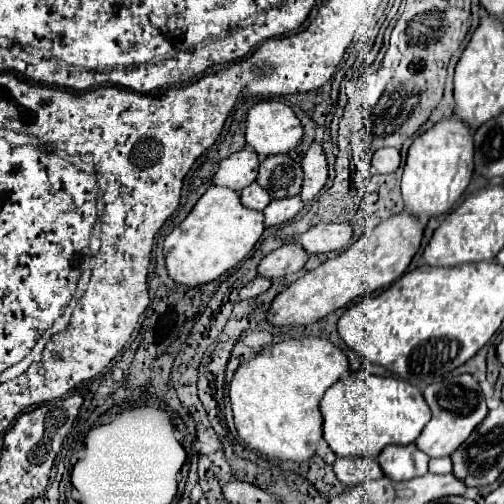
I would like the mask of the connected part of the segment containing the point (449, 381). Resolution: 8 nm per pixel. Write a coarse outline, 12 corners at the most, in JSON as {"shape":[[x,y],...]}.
{"shape":[[471,374],[429,384],[415,444],[451,456],[487,416]]}

